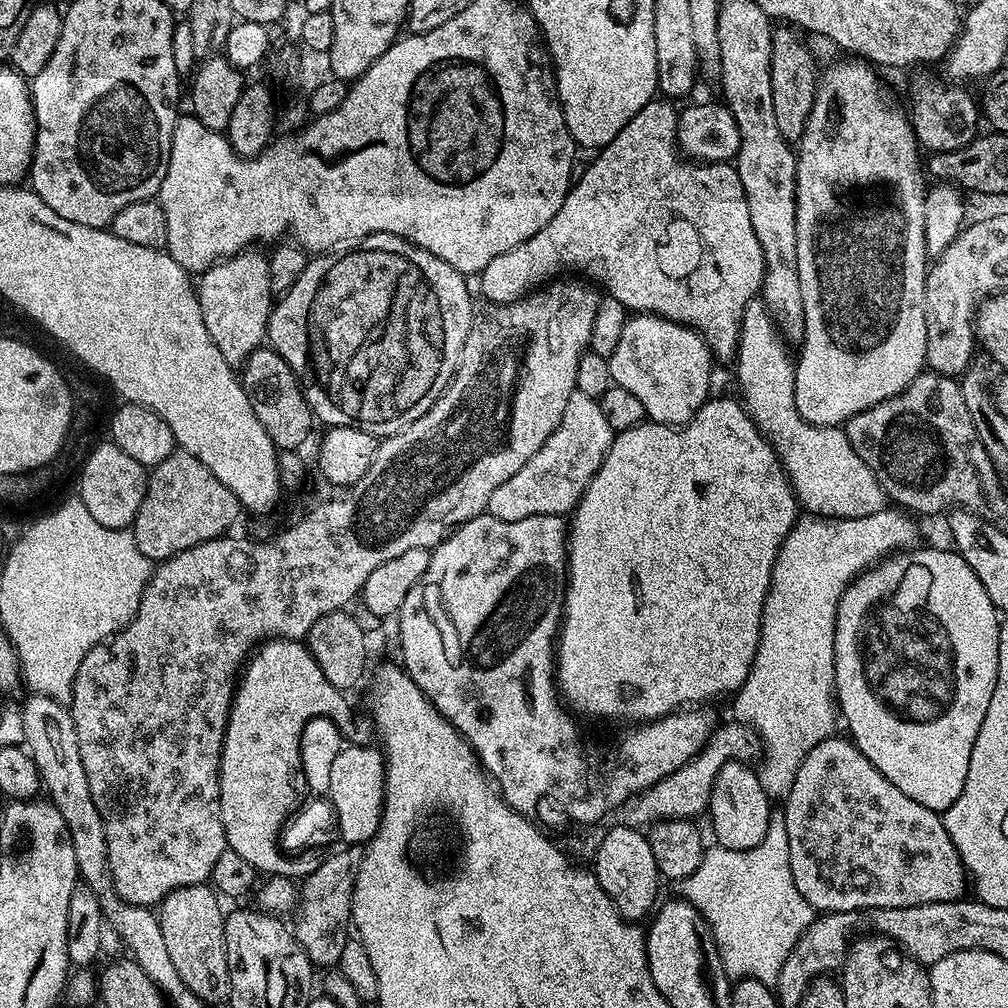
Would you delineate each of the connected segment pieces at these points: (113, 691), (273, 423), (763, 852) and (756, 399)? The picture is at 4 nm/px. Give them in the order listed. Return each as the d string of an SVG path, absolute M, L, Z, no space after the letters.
M568 278L553 279L521 300L489 307L489 312L481 320L480 317L473 319L472 329L466 334L466 342L462 346L456 373L453 374L447 390L436 399L434 406L430 406L426 414L422 414L422 418L415 420L404 431L383 437L379 441L376 456L370 462L369 469L360 481L351 486L349 496L340 496L337 500L328 500L325 504L310 509L293 528L286 529L277 540L272 540L269 544L264 540L243 540L240 536L225 534L217 540L207 540L190 550L182 550L178 555L171 556L153 571L138 610L128 625L120 632L115 632L103 644L94 646L90 654L82 658L82 666L78 666L78 674L74 678L70 711L78 730L78 754L82 756L82 770L86 770L86 782L90 782L90 798L94 806L98 806L98 814L102 814L106 830L112 891L121 900L125 900L127 904L156 906L166 898L166 894L182 886L205 883L212 875L214 862L218 862L218 857L228 847L220 805L220 755L224 745L224 731L228 725L228 711L232 709L232 697L238 687L238 677L253 649L277 638L303 641L310 626L314 626L318 618L347 609L348 603L355 596L357 599L361 595L366 578L370 578L370 574L374 574L374 570L378 570L382 562L390 562L390 558L398 558L398 554L406 554L406 550L431 550L449 532L481 515L487 509L490 494L494 494L494 490L498 490L502 482L514 478L514 474L518 474L518 470L522 470L522 466L526 466L526 462L530 462L530 458L538 454L558 422L562 422L566 402L570 402L570 394L576 391L578 362L589 351L590 330L594 327L594 314L598 310L601 297L601 293L583 279L564 279Z
M261 346L249 354L242 365L242 371L246 398L250 398L250 406L254 406L258 422L262 422L262 430L270 434L277 449L303 449L303 444L312 432L314 417L294 370L290 370L287 362L271 346Z
M780 814L769 818L766 838L750 850L709 847L698 870L685 877L682 887L683 899L700 911L712 931L724 975L729 978L749 976L775 985L786 958L814 919L814 909L798 894L794 874L790 874L790 846Z
M753 298L746 306L744 317L740 323L740 337L736 343L736 355L734 357L734 365L736 364L736 380L740 383L739 399L744 405L744 409L748 411L748 417L756 424L756 429L763 434L772 445L772 449L776 451L776 456L780 460L780 465L784 467L784 472L788 475L788 481L792 484L792 492L796 495L796 503L805 513L814 516L833 516L834 518L862 518L866 514L874 514L878 509L885 507L886 497L884 488L878 482L876 475L870 470L870 466L866 466L866 462L862 462L862 458L858 458L858 454L854 450L854 446L850 446L850 442L846 438L843 427L823 428L822 426L814 426L810 422L806 422L802 418L802 414L798 414L798 406L794 406L794 378L796 377L796 366L794 363L793 353L788 353L789 345L783 336L780 335L780 329L776 327L776 323L772 321L772 315L768 313L768 308L764 304L763 299Z

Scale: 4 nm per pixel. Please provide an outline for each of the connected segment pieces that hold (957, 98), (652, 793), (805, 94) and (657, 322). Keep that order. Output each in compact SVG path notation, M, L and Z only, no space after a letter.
M924 80L912 92L910 119L912 129L916 131L916 142L921 149L932 154L957 152L959 148L964 148L975 140L978 135L978 129L976 129L978 104L974 96L972 100L971 94L964 89L967 87L940 80Z
M721 723L713 731L706 747L693 760L686 762L686 766L674 770L674 774L662 778L662 782L650 786L645 792L631 796L618 810L619 823L627 824L629 828L643 829L645 826L659 824L661 820L686 820L696 818L699 812L700 815L707 813L718 770L722 770L722 766L726 766L726 762L731 760L755 761L762 752L760 736L754 729L747 724L731 723Z
M780 26L772 33L772 61L770 62L770 90L774 94L774 119L778 121L778 130L782 138L789 142L799 142L806 130L810 110L814 106L816 85L818 83L818 61L812 56L805 37L795 27Z
M651 314L629 315L626 326L622 326L622 338L618 338L618 346L614 346L614 354L606 359L613 385L630 390L630 394L642 402L645 417L653 424L689 424L710 399L712 351L699 332L684 324Z

